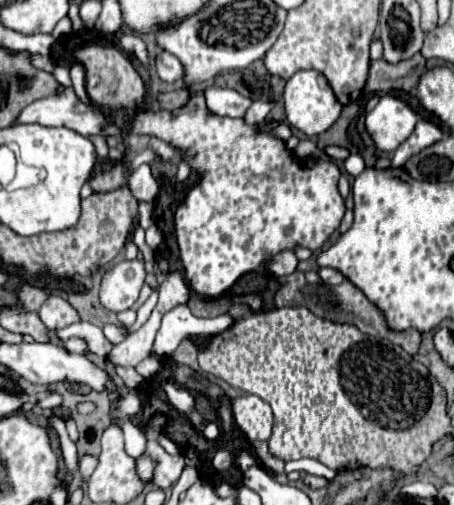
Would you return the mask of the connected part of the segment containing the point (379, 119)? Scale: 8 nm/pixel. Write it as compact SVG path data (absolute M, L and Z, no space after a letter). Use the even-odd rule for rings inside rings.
M392 94L380 96L376 108L366 116L366 128L380 152L394 152L414 130L414 110Z

